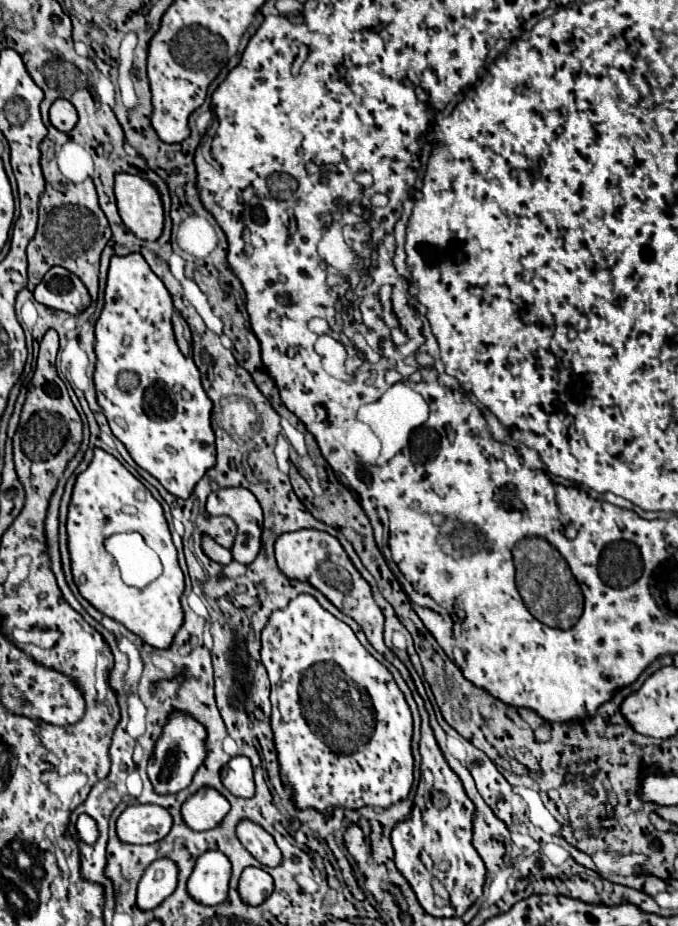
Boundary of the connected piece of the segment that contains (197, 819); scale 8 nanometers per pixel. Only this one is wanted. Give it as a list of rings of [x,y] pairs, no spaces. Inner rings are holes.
[[[201,788],[181,806],[181,816],[185,824],[197,832],[205,832],[219,826],[227,812],[229,802],[213,788]]]

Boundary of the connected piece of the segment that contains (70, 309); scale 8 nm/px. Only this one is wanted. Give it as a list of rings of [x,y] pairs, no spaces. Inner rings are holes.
[[[61,266],[49,268],[43,280],[35,286],[33,296],[43,306],[53,310],[63,310],[73,316],[81,314],[91,304],[91,296],[85,284],[73,272]]]

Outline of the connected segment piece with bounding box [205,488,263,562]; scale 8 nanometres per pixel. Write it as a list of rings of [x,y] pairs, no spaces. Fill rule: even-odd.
[[[221,488],[211,492],[205,504],[207,516],[227,514],[239,526],[237,538],[237,560],[245,562],[245,522],[261,522],[263,528],[263,512],[255,496],[245,488]]]

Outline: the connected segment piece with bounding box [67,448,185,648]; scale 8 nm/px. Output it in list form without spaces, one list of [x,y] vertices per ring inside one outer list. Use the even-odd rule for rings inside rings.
[[[97,448],[87,470],[75,480],[67,516],[67,536],[71,572],[81,596],[101,614],[121,622],[149,646],[169,648],[175,632],[183,624],[179,598],[185,584],[177,562],[177,550],[173,546],[161,504],[131,472],[127,472],[119,460],[105,450]],[[129,528],[145,532],[145,540],[157,548],[157,556],[161,556],[161,564],[165,564],[165,572],[153,580],[149,588],[129,588],[127,584],[121,584],[121,576],[117,576],[117,568],[113,568],[113,556],[101,548],[101,536],[105,536],[105,532],[129,532]]]

